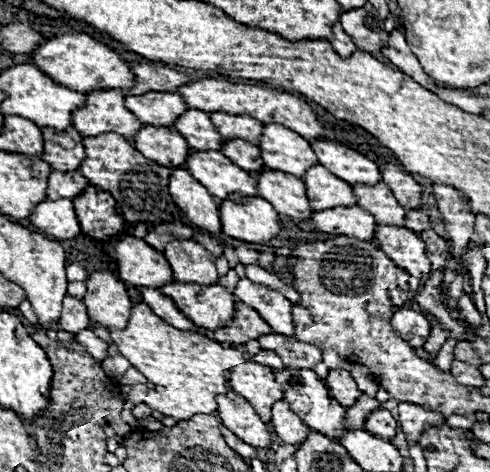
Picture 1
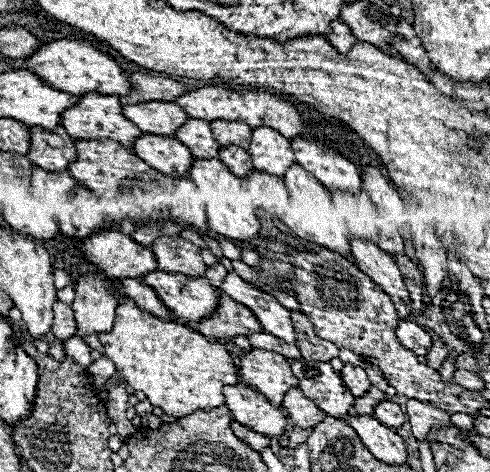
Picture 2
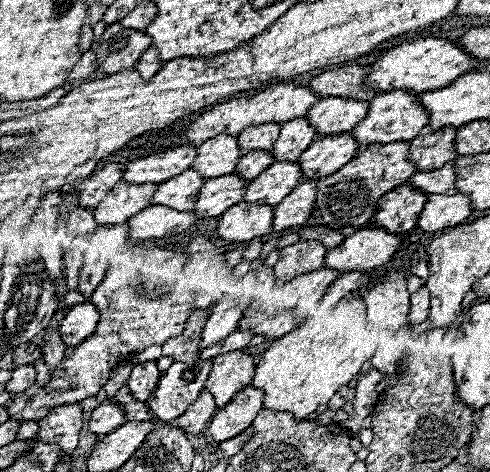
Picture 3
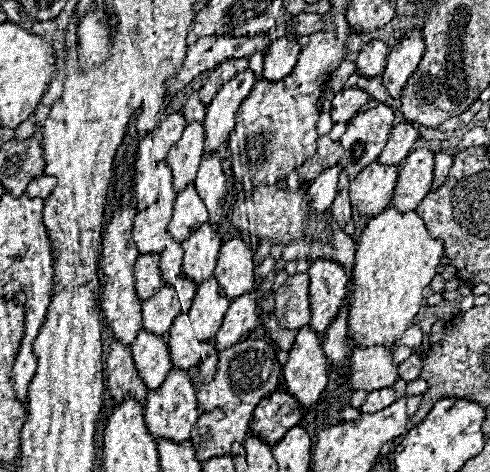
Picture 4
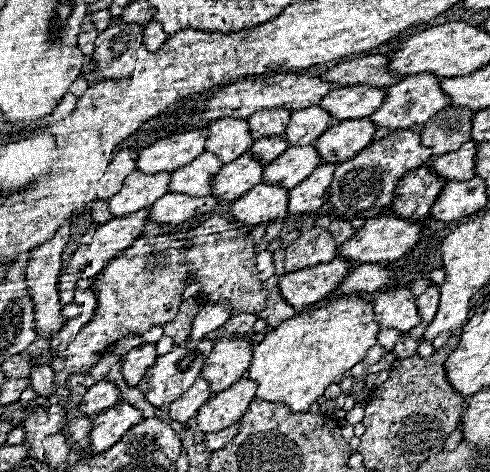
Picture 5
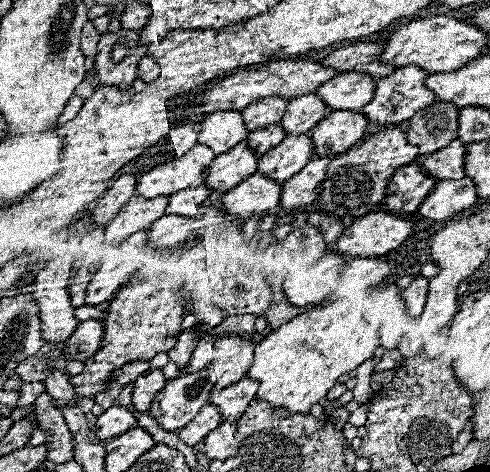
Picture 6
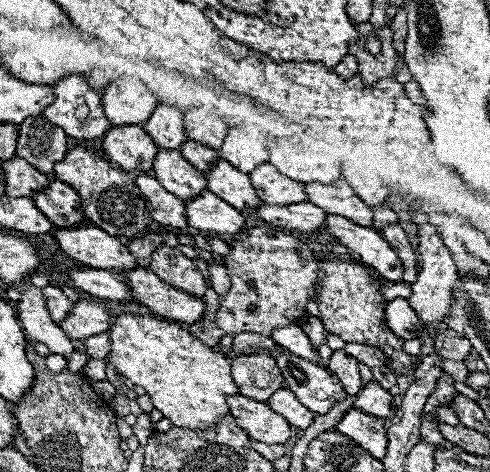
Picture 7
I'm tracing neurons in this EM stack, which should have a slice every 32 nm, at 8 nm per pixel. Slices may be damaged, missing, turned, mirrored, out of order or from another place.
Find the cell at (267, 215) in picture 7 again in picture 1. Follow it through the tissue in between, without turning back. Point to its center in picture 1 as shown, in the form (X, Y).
(347, 221)

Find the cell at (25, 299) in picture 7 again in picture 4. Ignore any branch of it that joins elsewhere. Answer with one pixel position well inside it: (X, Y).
(345, 454)

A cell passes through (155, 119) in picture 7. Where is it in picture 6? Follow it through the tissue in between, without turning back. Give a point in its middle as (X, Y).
(302, 115)

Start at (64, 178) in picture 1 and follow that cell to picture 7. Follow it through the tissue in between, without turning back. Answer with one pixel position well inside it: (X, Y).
(21, 181)

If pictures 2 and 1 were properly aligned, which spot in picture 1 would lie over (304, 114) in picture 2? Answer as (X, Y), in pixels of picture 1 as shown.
(318, 115)

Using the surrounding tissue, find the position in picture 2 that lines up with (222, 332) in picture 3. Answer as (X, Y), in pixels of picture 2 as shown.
(277, 331)

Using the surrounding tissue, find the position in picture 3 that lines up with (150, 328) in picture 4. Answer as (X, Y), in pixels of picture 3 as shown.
(309, 122)

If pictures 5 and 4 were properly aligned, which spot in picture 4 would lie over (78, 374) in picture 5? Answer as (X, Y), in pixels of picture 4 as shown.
(342, 48)

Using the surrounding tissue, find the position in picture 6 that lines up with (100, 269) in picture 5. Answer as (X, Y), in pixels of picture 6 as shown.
(104, 298)

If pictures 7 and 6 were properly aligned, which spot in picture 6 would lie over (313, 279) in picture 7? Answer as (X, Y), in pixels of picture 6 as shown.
(184, 293)

